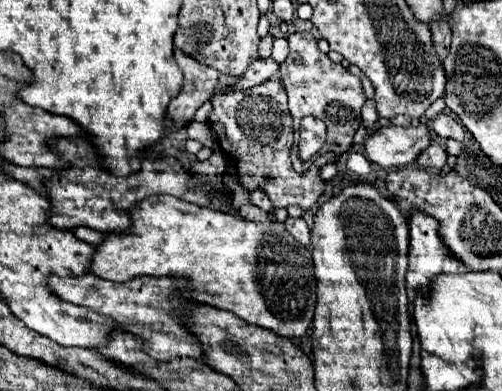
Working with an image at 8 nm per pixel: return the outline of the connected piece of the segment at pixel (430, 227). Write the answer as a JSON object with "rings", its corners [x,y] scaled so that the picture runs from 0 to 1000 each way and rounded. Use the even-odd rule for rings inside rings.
{"rings":[[[821,535],[821,550],[813,560],[813,591],[817,591],[817,637],[813,637],[813,693],[809,693],[809,739],[829,744],[833,754],[853,754],[857,719],[873,703],[916,703],[932,698],[936,688],[908,662],[896,637],[888,632],[884,611],[873,596],[873,565],[833,535]]]}

